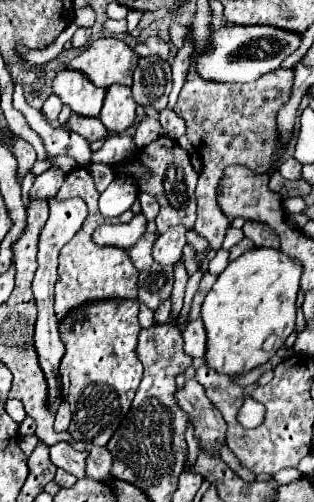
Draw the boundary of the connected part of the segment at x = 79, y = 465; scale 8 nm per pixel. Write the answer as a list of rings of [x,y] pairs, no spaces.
[[[65,442],[51,446],[51,462],[57,468],[63,468],[65,472],[73,474],[75,478],[85,478],[85,460],[87,452],[75,452]]]

